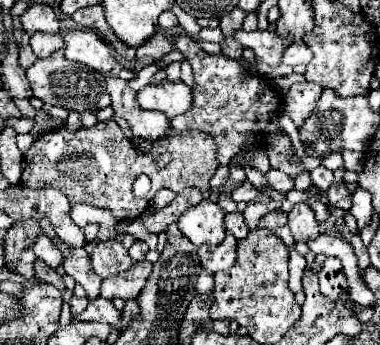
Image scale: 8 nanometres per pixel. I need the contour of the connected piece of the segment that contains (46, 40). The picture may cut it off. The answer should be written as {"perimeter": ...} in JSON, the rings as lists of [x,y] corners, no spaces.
{"perimeter":[[[32,34],[30,36],[30,46],[38,58],[46,58],[52,52],[64,48],[64,40],[58,34]]]}

